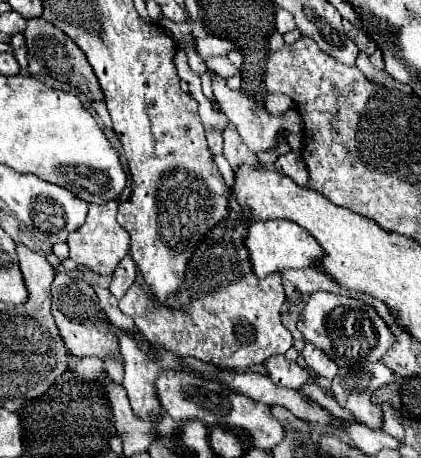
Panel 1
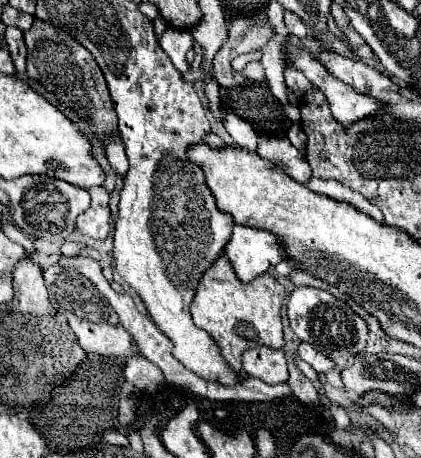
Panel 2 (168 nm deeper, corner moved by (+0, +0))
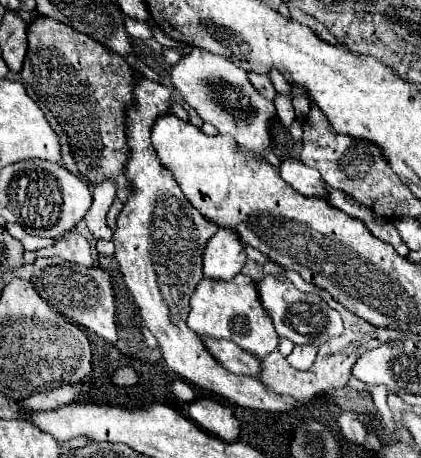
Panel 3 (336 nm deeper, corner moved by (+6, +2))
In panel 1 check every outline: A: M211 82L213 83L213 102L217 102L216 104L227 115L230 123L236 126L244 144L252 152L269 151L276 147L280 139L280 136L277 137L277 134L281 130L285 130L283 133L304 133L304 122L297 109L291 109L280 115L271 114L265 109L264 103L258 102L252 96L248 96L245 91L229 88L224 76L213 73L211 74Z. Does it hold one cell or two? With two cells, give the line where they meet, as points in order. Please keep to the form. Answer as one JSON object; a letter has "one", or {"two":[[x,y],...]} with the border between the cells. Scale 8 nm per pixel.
{"A":"one"}

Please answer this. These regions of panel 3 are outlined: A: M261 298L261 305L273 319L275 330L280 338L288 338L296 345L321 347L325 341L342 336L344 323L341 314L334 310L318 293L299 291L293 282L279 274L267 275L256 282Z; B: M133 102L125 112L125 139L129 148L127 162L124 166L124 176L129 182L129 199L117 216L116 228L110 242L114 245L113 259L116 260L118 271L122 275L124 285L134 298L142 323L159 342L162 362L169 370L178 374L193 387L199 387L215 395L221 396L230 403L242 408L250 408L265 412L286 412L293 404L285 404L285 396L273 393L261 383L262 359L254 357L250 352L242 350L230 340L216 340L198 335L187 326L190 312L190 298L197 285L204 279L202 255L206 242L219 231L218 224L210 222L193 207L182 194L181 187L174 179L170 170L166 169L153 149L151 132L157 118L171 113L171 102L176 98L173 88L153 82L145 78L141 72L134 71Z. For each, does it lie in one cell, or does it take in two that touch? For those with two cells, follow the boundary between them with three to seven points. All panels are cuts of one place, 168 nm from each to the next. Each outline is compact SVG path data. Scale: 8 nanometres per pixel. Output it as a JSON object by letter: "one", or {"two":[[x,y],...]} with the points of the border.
{"A":"one","B":{"two":[[201,335],[200,340],[205,348],[227,369],[233,373],[251,375],[259,379]]}}

